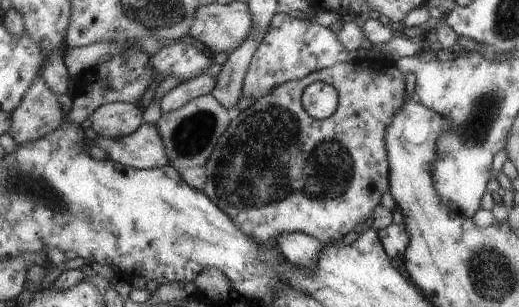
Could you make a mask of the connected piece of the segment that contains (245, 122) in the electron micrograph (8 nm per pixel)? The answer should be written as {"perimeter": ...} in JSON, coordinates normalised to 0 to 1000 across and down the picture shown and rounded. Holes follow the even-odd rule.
{"perimeter":[[[696,182],[682,202],[651,205],[584,257],[555,264],[451,371],[399,521],[401,580],[389,619],[462,733],[468,759],[513,814],[541,824],[539,769],[572,756],[601,765],[624,798],[657,792],[692,726],[711,730],[742,622],[751,622],[744,440],[767,368],[788,332],[780,316],[780,241],[750,192],[713,195]],[[615,264],[642,277],[655,300],[649,362],[620,391],[599,381],[582,326],[588,287]]]}

